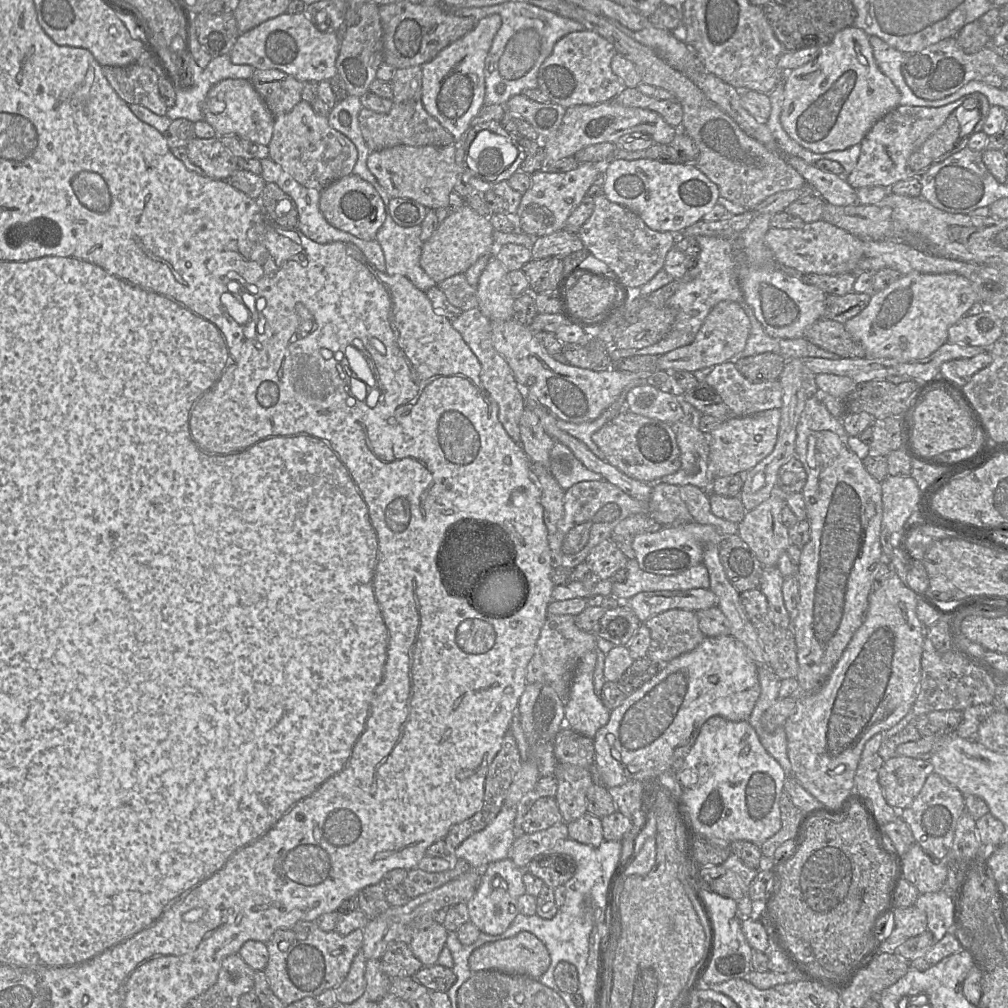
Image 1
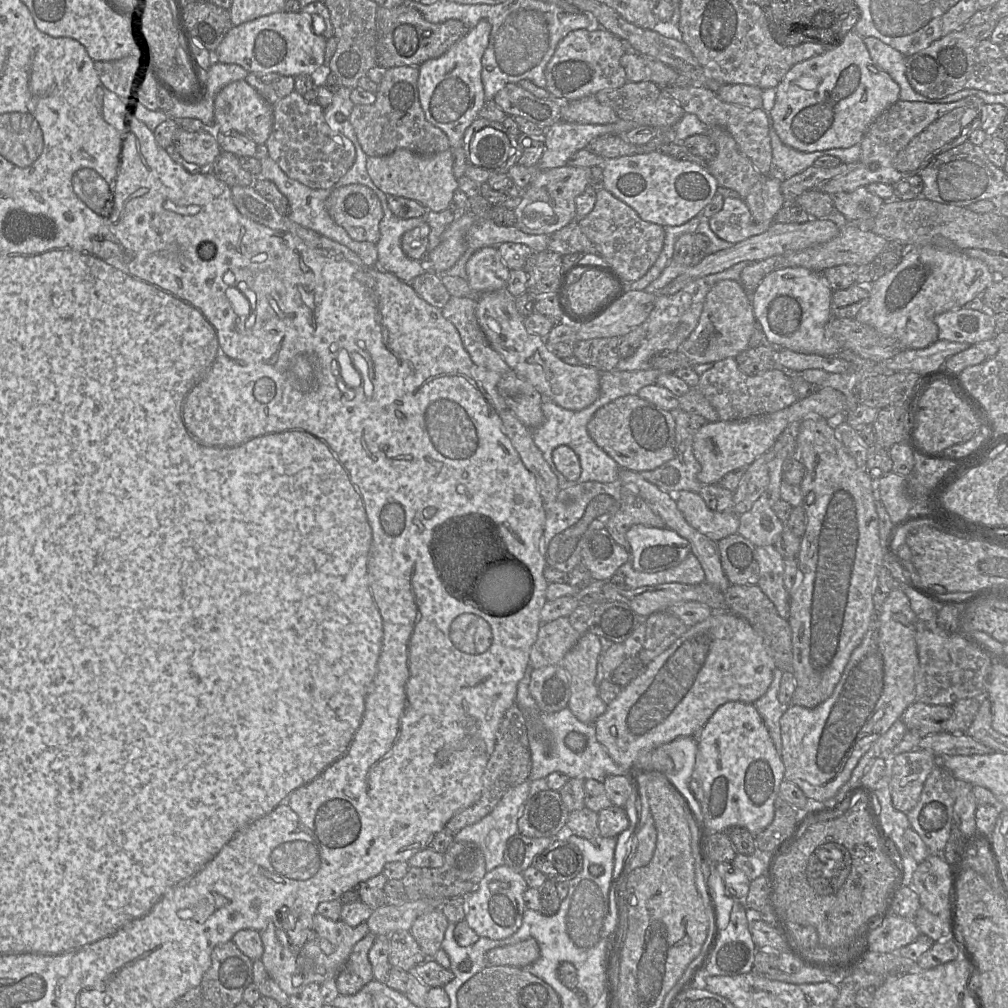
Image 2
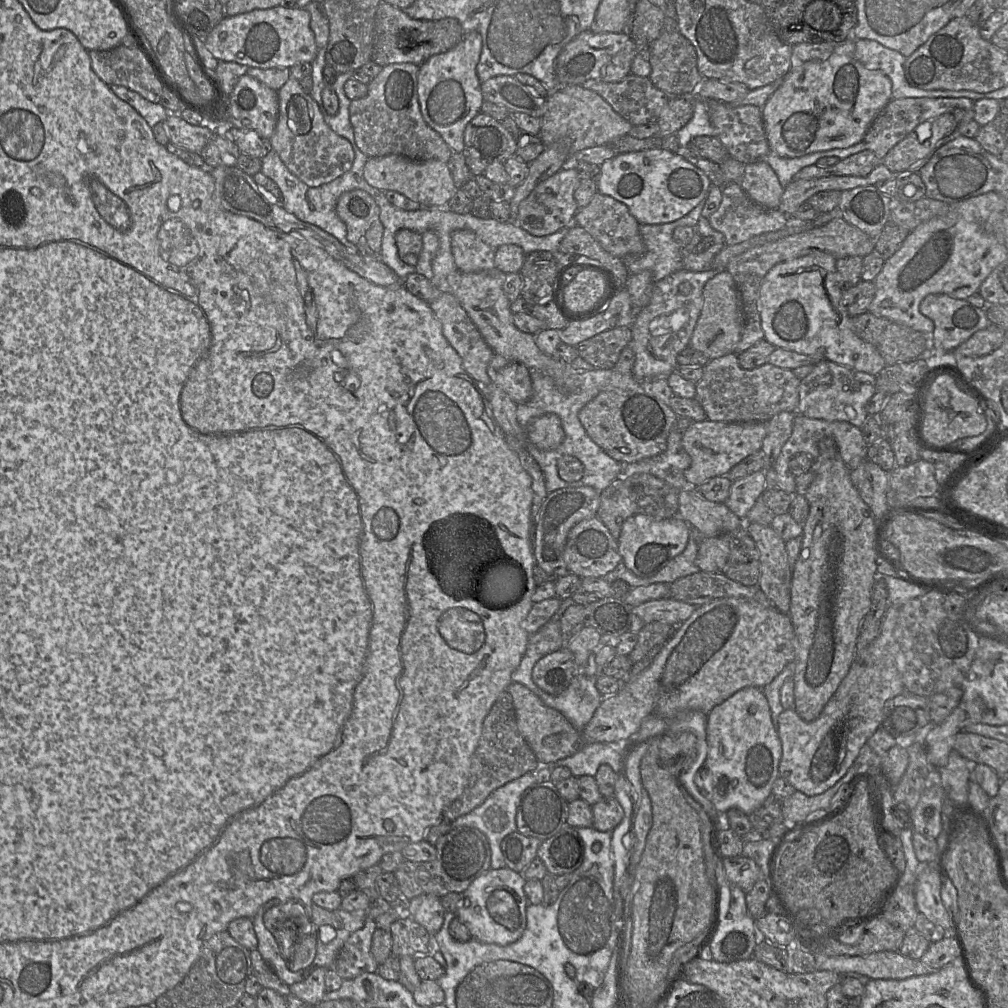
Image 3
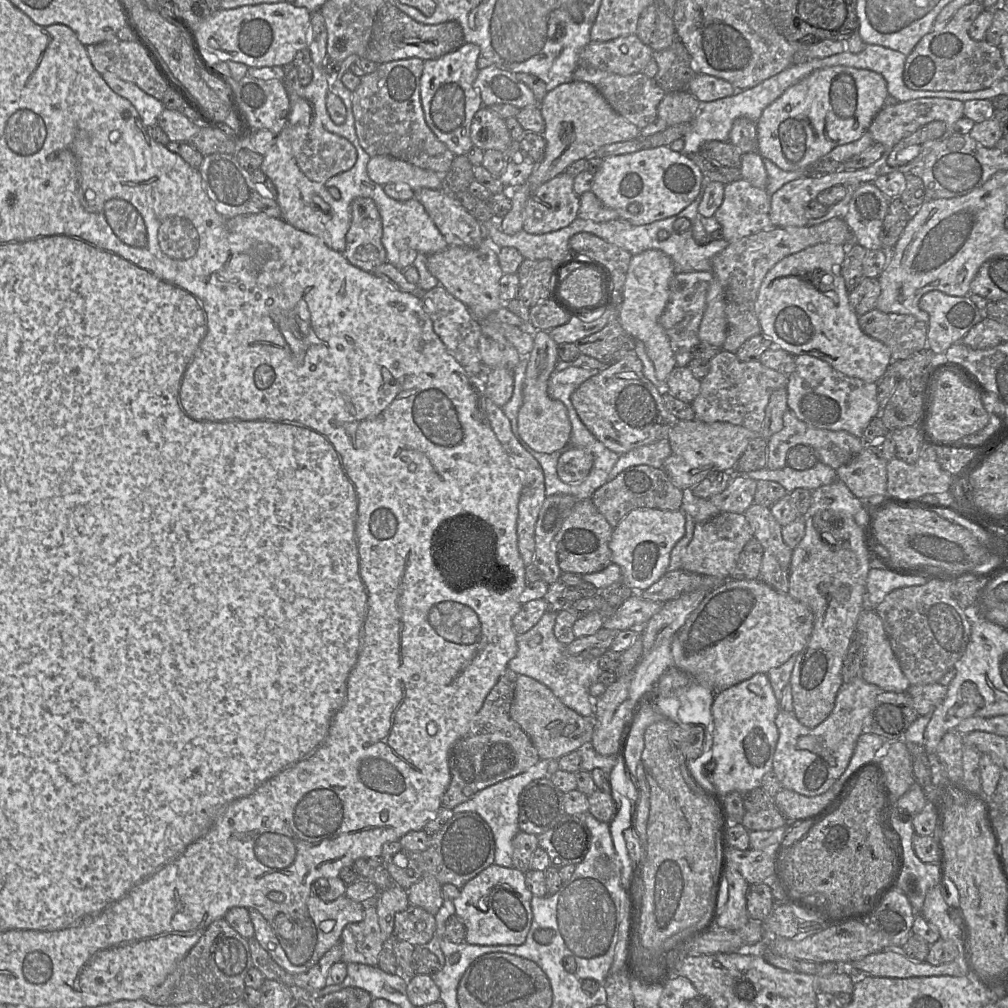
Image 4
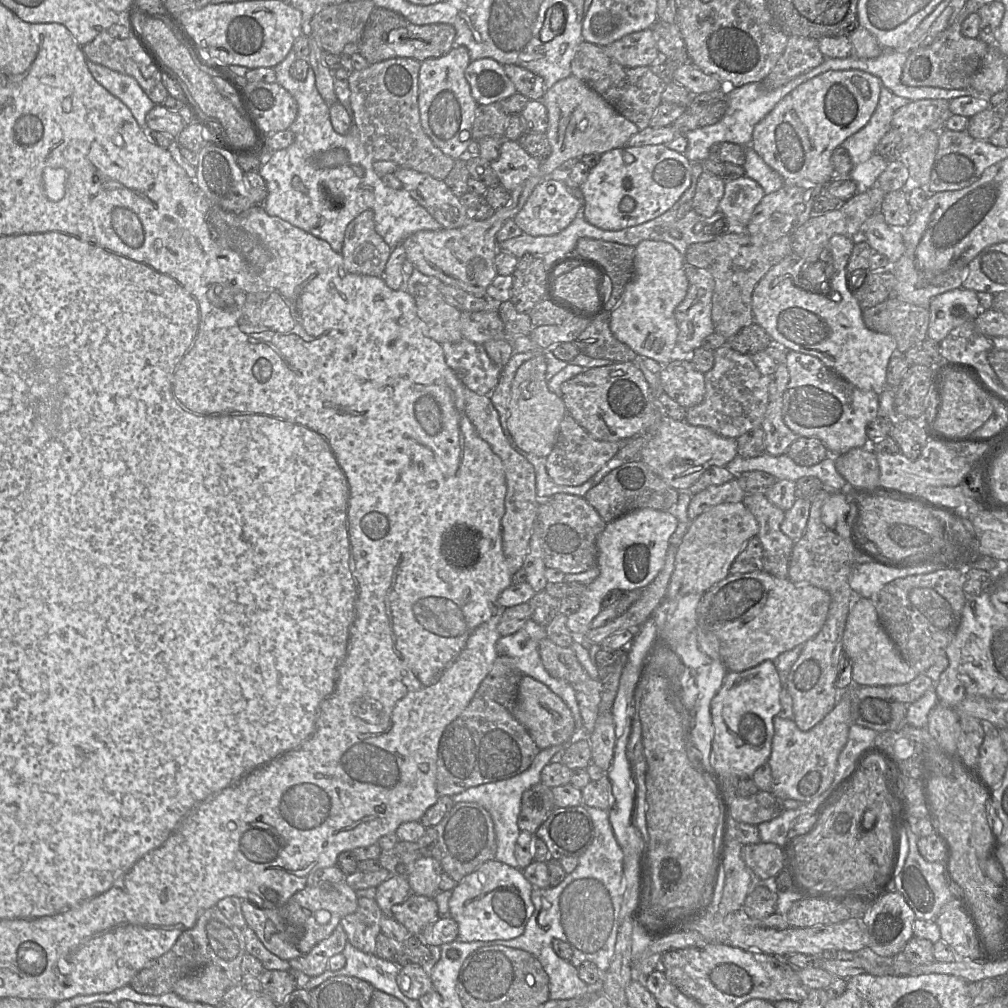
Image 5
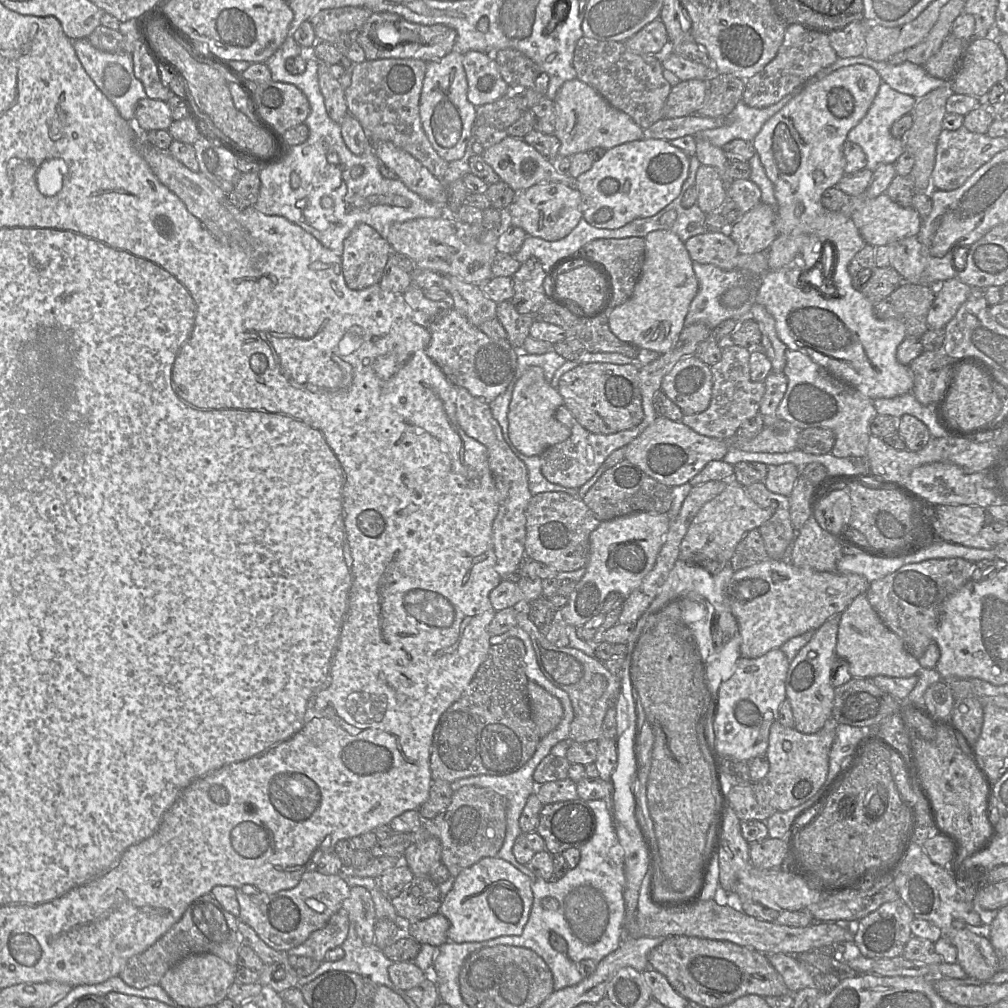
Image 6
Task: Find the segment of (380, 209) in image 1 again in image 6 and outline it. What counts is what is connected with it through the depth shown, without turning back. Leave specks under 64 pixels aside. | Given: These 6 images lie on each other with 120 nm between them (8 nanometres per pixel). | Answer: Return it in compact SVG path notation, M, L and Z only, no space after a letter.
M356 225L344 240L341 257L348 288L362 290L378 284L391 255L391 245L374 228Z

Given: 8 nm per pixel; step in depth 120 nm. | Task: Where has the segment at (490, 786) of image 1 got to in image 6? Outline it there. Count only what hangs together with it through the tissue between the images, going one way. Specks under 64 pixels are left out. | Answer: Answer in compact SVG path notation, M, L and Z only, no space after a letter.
M509 637L500 644L491 645L487 658L460 699L442 714L434 730L430 750L432 780L453 783L472 776L505 775L518 770L532 758L540 737L530 710L525 654L525 645L517 637Z

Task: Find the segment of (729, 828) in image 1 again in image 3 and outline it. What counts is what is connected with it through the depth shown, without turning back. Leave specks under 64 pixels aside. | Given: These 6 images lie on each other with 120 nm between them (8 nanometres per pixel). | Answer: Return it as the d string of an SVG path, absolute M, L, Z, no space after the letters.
M743 688L713 707L707 714L706 741L707 756L695 782L703 784L702 797L709 804L709 814L719 823L723 821L720 815L732 808L751 814L772 793L782 752L762 688Z

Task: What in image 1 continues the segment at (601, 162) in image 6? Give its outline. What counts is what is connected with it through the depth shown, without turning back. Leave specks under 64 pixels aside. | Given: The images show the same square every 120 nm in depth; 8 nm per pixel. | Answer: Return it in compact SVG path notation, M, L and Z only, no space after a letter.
M641 158L616 159L603 165L604 195L636 213L652 230L681 233L700 221L717 204L719 189L694 163L662 163Z

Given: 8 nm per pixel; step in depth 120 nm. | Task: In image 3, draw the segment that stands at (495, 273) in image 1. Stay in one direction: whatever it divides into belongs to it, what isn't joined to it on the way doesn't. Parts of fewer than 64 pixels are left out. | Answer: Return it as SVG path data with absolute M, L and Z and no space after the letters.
M457 230L451 235L451 251L457 269L476 273L495 268L495 249L471 230Z

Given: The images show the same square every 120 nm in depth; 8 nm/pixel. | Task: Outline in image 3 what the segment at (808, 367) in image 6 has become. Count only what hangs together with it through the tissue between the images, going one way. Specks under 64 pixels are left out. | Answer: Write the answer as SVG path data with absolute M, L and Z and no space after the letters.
M821 359L799 384L799 403L796 412L808 418L829 422L845 421L861 428L869 415L866 404L876 392L875 376L832 361Z

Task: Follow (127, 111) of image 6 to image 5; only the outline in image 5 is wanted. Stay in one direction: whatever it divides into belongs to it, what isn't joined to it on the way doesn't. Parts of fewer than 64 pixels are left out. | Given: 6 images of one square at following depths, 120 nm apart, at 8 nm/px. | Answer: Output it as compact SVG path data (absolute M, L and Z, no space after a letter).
M87 60L93 78L131 111L140 127L146 127L146 115L155 103L145 94L139 83L131 76L113 71Z

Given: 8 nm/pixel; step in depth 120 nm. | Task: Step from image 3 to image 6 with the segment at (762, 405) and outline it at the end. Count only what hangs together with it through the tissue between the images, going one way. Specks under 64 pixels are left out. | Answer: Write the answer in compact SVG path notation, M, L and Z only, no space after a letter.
M735 344L722 348L721 359L711 366L713 386L709 407L701 413L684 415L681 420L683 424L704 436L729 439L736 435L745 420L759 413L765 383L751 380L750 354L747 348Z

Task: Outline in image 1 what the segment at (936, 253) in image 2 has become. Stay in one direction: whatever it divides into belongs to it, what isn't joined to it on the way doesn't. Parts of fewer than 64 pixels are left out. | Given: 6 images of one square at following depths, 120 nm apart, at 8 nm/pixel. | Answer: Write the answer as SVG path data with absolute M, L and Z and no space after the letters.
M912 272L901 275L885 289L873 293L867 307L844 323L846 331L859 342L867 359L892 358L910 362L928 357L948 341L948 328L959 321L970 307L977 302L977 293L972 283L954 273L922 274Z

